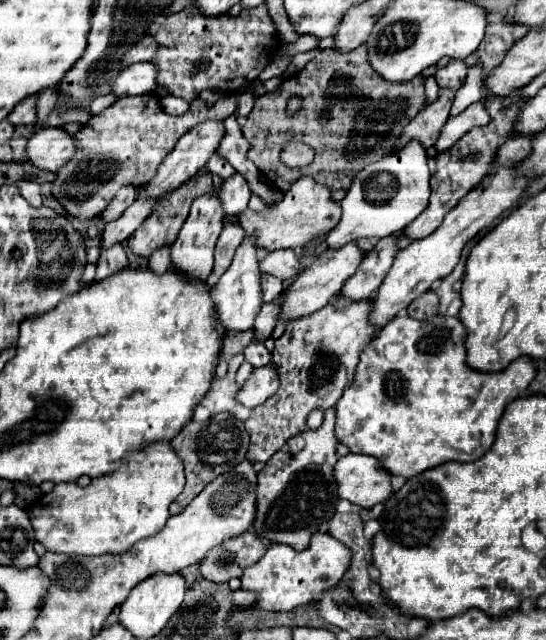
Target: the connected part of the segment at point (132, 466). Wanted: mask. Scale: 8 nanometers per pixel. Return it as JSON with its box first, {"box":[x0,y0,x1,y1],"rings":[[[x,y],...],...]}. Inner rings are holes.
{"box":[28,442,184,554],"rings":[[[158,442],[138,450],[114,474],[94,478],[86,488],[74,482],[62,482],[50,494],[38,498],[28,516],[34,528],[34,538],[48,552],[64,554],[122,554],[138,540],[154,536],[166,524],[168,506],[184,488],[184,464],[176,456],[170,442]]]}

